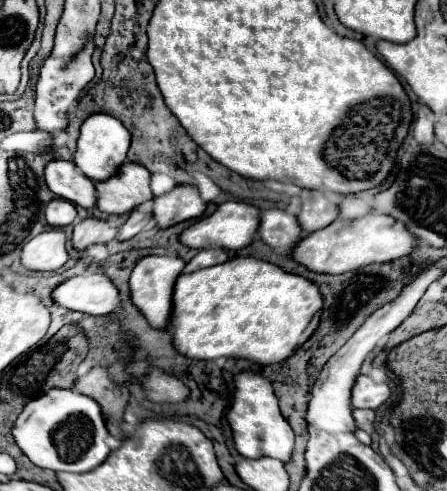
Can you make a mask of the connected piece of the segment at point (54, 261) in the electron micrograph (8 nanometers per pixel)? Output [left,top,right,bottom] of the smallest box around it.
[22,229,68,271]

